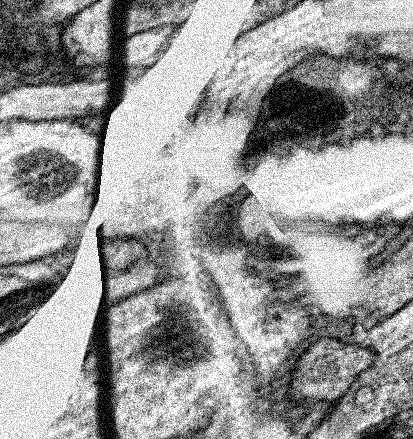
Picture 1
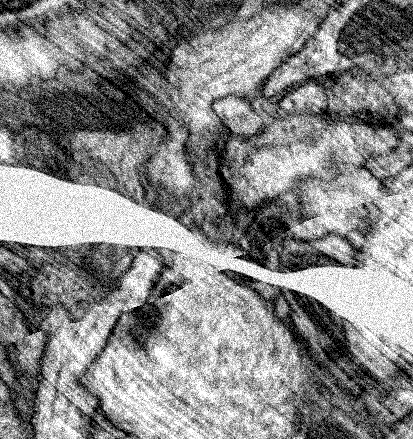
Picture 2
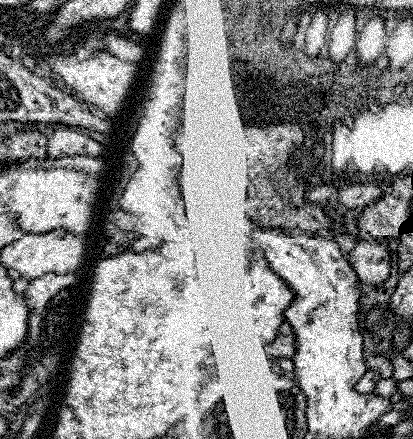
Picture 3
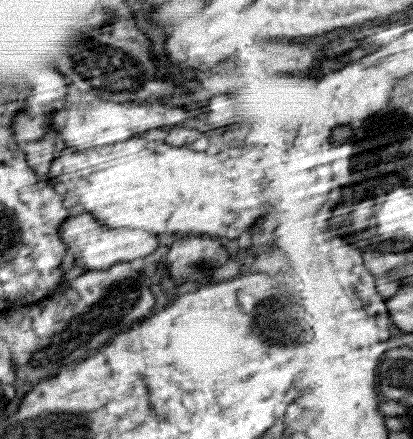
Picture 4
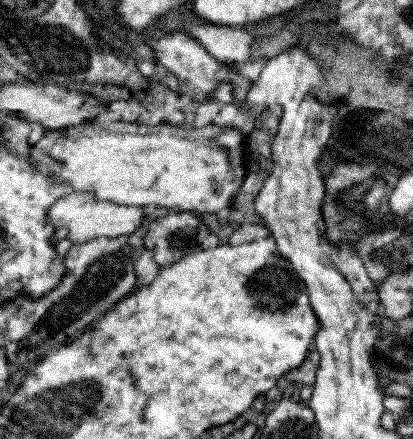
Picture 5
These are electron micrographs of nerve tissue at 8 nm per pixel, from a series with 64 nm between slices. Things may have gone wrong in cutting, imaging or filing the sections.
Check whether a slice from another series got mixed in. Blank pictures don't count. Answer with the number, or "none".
none

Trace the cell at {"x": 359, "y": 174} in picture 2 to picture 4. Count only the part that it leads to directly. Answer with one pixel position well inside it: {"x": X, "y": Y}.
{"x": 95, "y": 247}

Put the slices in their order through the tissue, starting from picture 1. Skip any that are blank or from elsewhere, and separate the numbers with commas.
1, 4, 5, 3, 2

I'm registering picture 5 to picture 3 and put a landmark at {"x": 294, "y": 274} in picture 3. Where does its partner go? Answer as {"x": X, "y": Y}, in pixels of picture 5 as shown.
{"x": 330, "y": 306}

